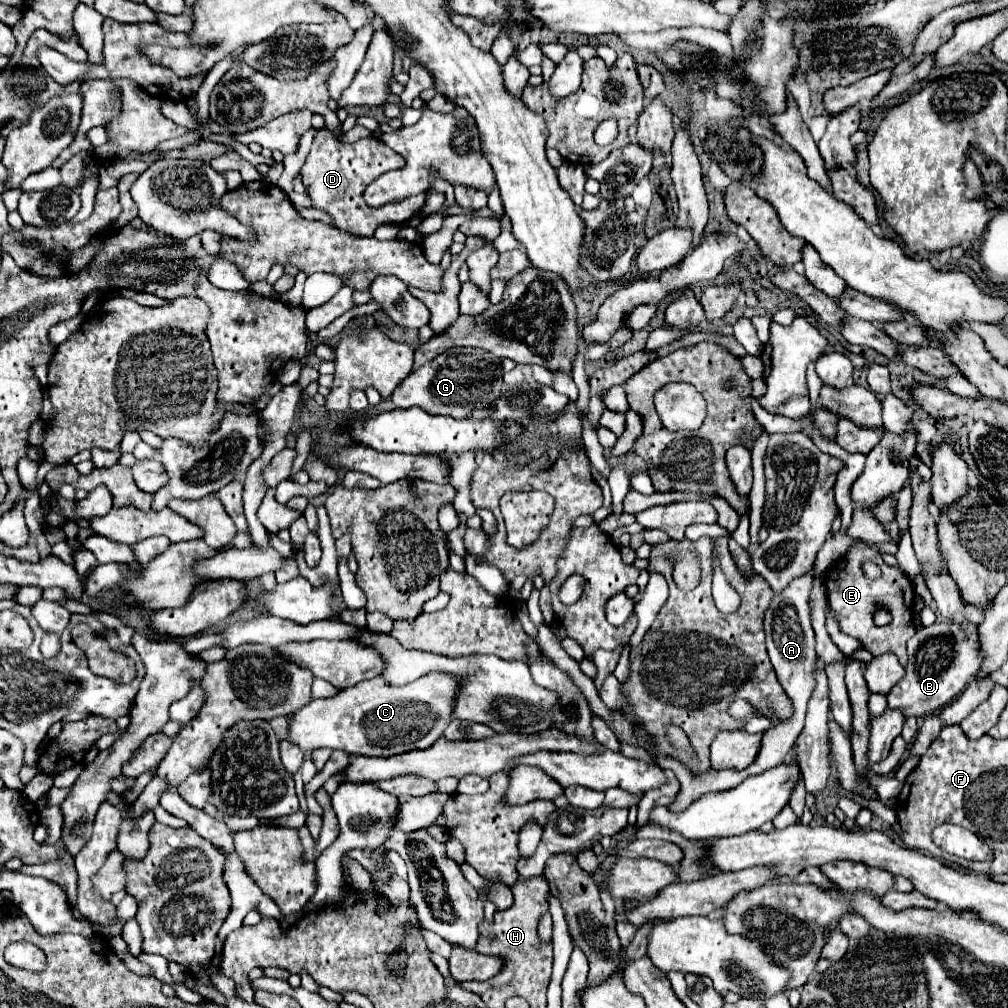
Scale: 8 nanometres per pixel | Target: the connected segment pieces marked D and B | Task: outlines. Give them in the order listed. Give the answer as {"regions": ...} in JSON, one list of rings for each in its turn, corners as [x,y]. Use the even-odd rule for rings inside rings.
{"regions":[[[[321,129],[313,139],[311,151],[301,169],[301,177],[303,177],[303,185],[309,191],[309,197],[313,199],[313,207],[331,213],[335,219],[335,225],[339,229],[343,229],[351,235],[371,237],[375,233],[375,229],[383,223],[409,221],[415,213],[421,211],[421,207],[425,203],[425,197],[427,197],[425,193],[405,197],[397,203],[385,203],[385,207],[369,207],[365,203],[365,199],[363,199],[365,187],[379,175],[383,175],[391,169],[401,169],[403,165],[405,165],[405,159],[399,153],[391,151],[377,137],[365,137],[365,139],[359,139],[357,143],[347,145],[347,143],[337,141],[337,137],[331,131]]],[[[937,621],[933,625],[921,627],[909,639],[907,653],[907,673],[887,695],[889,707],[903,707],[907,717],[921,717],[951,703],[965,689],[965,685],[979,673],[983,663],[977,625],[969,621]]]]}

